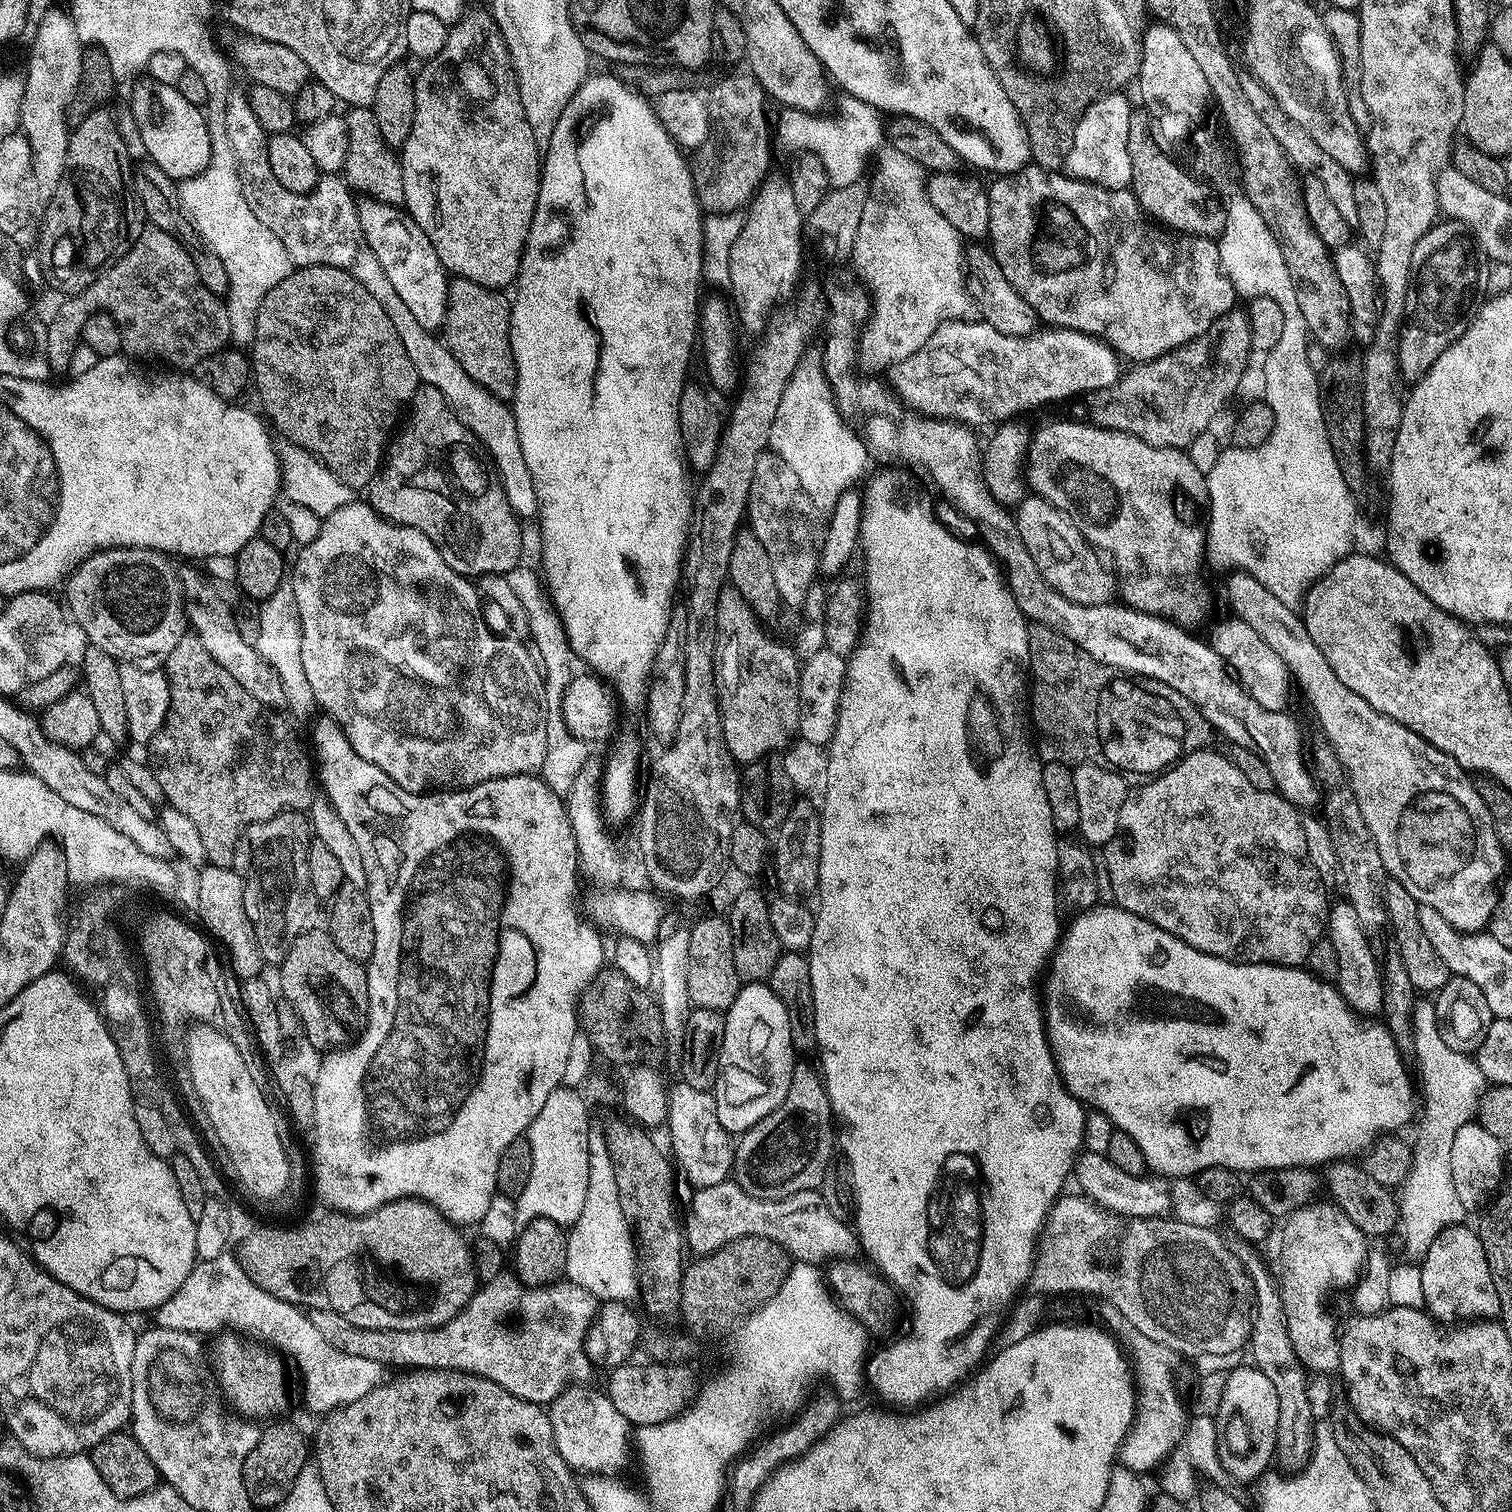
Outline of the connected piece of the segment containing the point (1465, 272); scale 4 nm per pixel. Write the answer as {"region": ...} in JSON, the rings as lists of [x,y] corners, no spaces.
{"region":[[[1444,218],[1433,224],[1429,232],[1422,234],[1418,246],[1414,246],[1414,254],[1410,262],[1410,282],[1404,303],[1402,327],[1399,329],[1400,341],[1395,341],[1394,344],[1399,375],[1404,380],[1405,378],[1408,382],[1421,380],[1430,370],[1430,366],[1438,362],[1438,354],[1442,354],[1442,350],[1449,348],[1466,331],[1485,299],[1484,287],[1488,284],[1488,267],[1490,267],[1489,261],[1462,222]]]}

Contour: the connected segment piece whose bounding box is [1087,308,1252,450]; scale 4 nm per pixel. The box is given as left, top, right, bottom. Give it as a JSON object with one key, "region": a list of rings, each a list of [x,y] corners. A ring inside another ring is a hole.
{"region":[[[1233,308],[1218,317],[1210,326],[1210,330],[1206,330],[1206,334],[1198,334],[1198,338],[1180,344],[1176,350],[1159,356],[1158,359],[1133,365],[1133,369],[1130,372],[1125,371],[1111,387],[1089,395],[1089,419],[1098,428],[1130,433],[1152,446],[1187,449],[1198,434],[1213,425],[1211,422],[1216,414],[1233,396],[1251,354],[1251,330],[1247,313],[1243,309]]]}

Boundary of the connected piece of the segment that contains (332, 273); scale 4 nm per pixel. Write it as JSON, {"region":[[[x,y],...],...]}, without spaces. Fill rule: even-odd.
{"region":[[[305,264],[289,271],[288,276],[262,302],[256,311],[256,334],[250,345],[250,363],[254,377],[254,388],[260,391],[260,404],[264,407],[273,424],[286,436],[287,441],[297,448],[305,448],[307,452],[319,458],[345,486],[353,490],[367,489],[372,479],[380,471],[381,463],[386,455],[386,445],[389,443],[388,430],[396,420],[400,407],[407,405],[422,381],[414,370],[414,362],[410,362],[410,354],[406,354],[406,346],[402,346],[402,338],[398,338],[398,330],[394,330],[394,322],[390,322],[390,314],[382,310],[382,302],[358,282],[346,270],[338,270],[334,266],[321,264]]]}

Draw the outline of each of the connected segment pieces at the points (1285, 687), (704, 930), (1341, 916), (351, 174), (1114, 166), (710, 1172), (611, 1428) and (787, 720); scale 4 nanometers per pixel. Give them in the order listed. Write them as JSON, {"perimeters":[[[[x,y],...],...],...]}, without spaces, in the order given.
{"perimeters":[[[[1227,619],[1218,623],[1208,637],[1212,649],[1222,657],[1240,685],[1254,698],[1254,702],[1258,702],[1258,706],[1271,712],[1285,711],[1289,707],[1287,704],[1292,692],[1294,696],[1294,681],[1286,662],[1282,662],[1282,658],[1278,658],[1278,654],[1274,654],[1274,650],[1262,642],[1262,637],[1251,626],[1246,626],[1246,622]]],[[[723,915],[700,920],[690,928],[690,998],[697,1008],[723,1013],[740,993],[742,981],[734,966],[732,925]]],[[[1347,902],[1333,903],[1328,909],[1326,939],[1332,943],[1338,953],[1338,970],[1335,985],[1340,989],[1340,997],[1348,1004],[1352,1012],[1364,1018],[1372,1016],[1384,1007],[1384,981],[1380,978],[1380,963],[1370,950],[1370,942],[1366,934],[1362,934],[1362,926],[1354,914],[1354,906]]],[[[352,106],[348,116],[343,117],[348,131],[348,153],[344,159],[342,175],[353,189],[362,188],[367,197],[373,197],[384,204],[403,205],[404,187],[402,186],[402,166],[399,155],[382,138],[382,130],[378,130],[378,122],[374,118],[371,107]]],[[[1123,91],[1109,92],[1082,114],[1078,130],[1074,130],[1074,146],[1066,154],[1063,171],[1076,180],[1100,184],[1103,188],[1128,188],[1132,182],[1130,170],[1130,118],[1133,105],[1128,105]]],[[[677,1083],[677,1088],[673,1087],[670,1092],[670,1101],[668,1103],[668,1119],[666,1121],[666,1129],[672,1135],[672,1146],[676,1150],[677,1156],[680,1158],[680,1164],[678,1160],[678,1166],[684,1170],[685,1176],[688,1178],[692,1186],[696,1188],[705,1188],[706,1186],[718,1186],[723,1180],[729,1179],[732,1176],[732,1157],[734,1155],[734,1140],[727,1130],[722,1126],[722,1122],[718,1122],[718,1106],[716,1105],[716,1097],[711,1091],[703,1092],[702,1090],[691,1089],[686,1083]]],[[[569,1386],[547,1409],[558,1454],[569,1468],[582,1474],[610,1474],[630,1452],[630,1425],[610,1402],[607,1391]]],[[[725,586],[718,598],[718,691],[720,717],[726,746],[741,765],[747,766],[764,756],[784,750],[800,723],[800,665],[793,645],[779,644],[764,633],[765,625],[753,612],[743,594]]]]}

